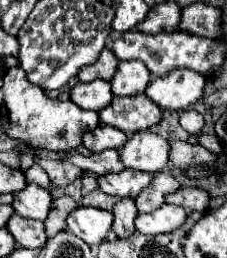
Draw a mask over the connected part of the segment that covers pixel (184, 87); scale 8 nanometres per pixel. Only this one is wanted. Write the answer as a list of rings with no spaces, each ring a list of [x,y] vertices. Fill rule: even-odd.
[[[175,69],[165,77],[157,77],[147,87],[147,97],[161,109],[187,111],[203,99],[207,79],[189,69]]]

